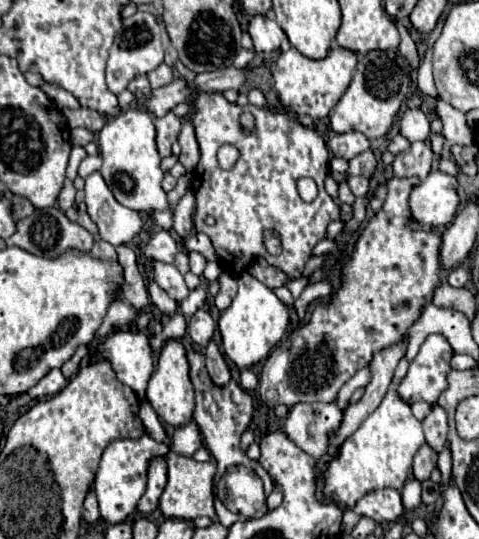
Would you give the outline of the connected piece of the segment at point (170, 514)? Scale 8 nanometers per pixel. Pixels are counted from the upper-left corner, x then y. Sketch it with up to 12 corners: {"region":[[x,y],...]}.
{"region":[[173,450],[159,500],[165,518],[193,520],[213,508],[217,464]]}

